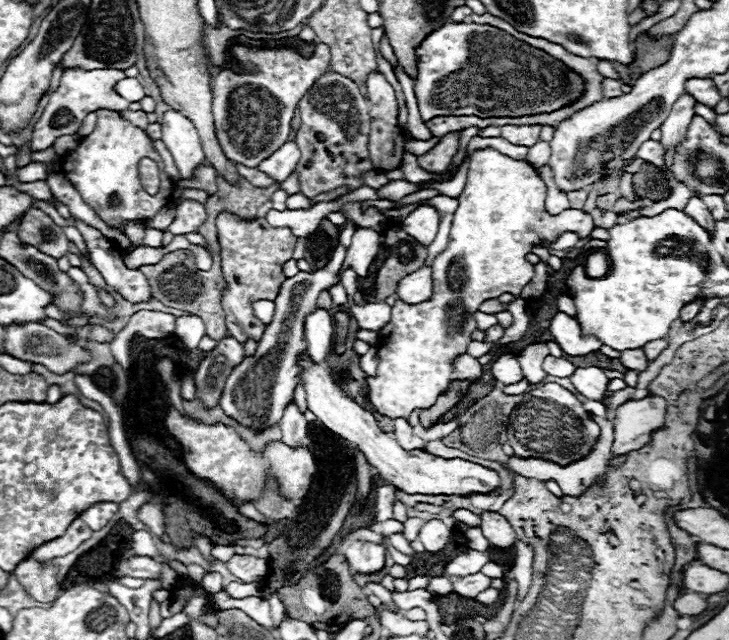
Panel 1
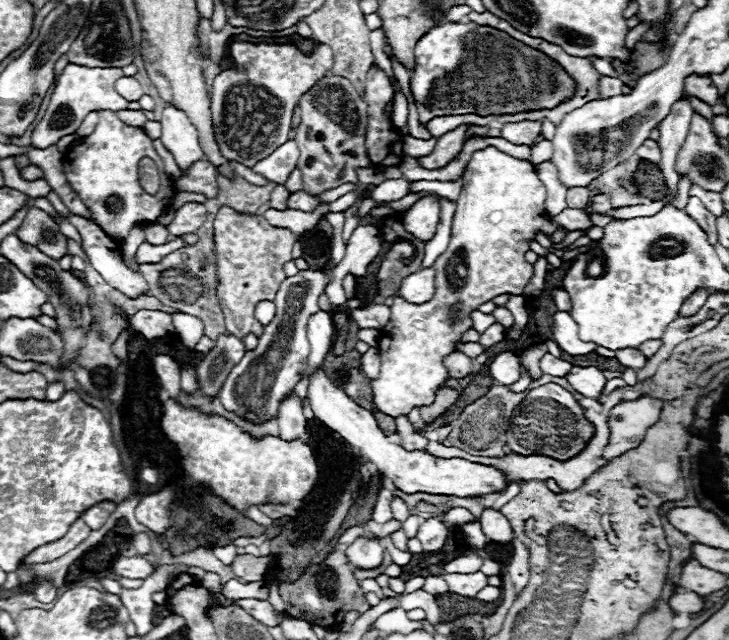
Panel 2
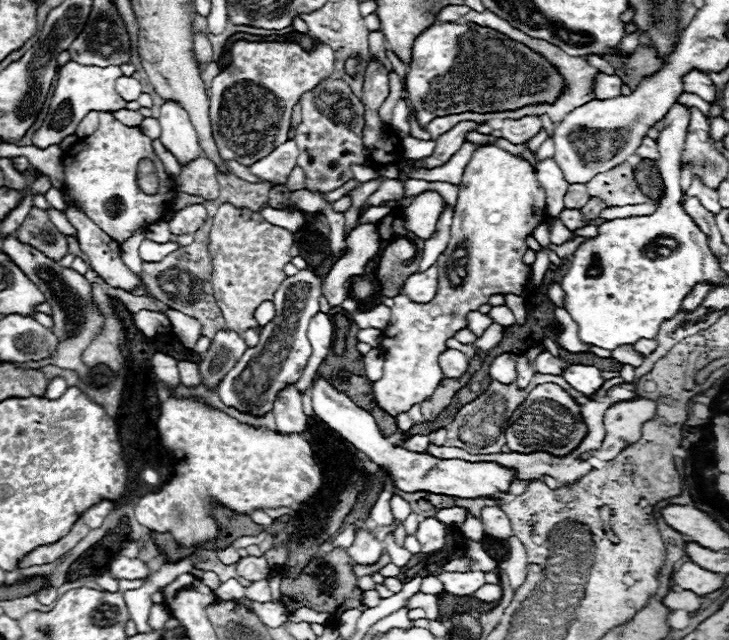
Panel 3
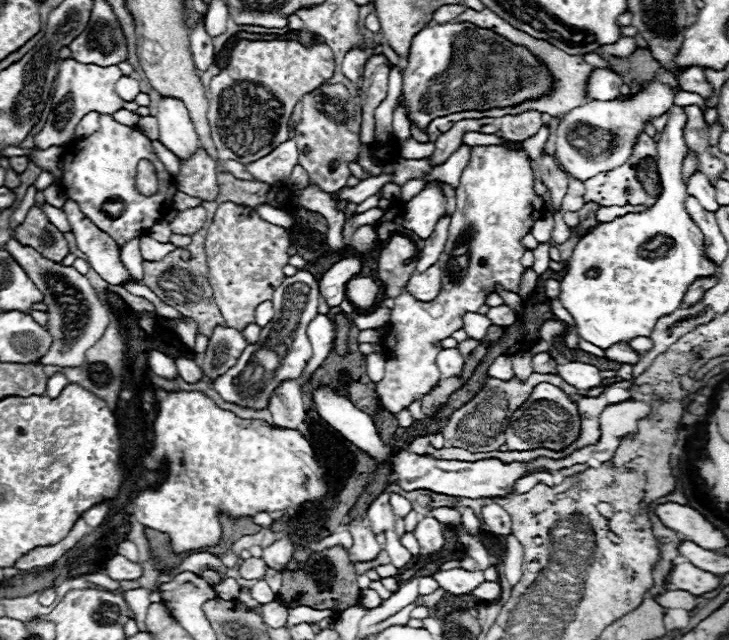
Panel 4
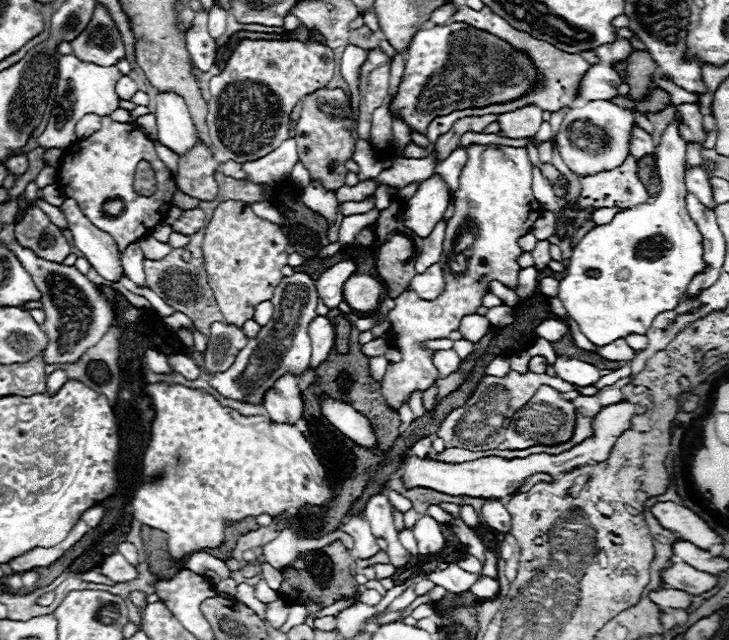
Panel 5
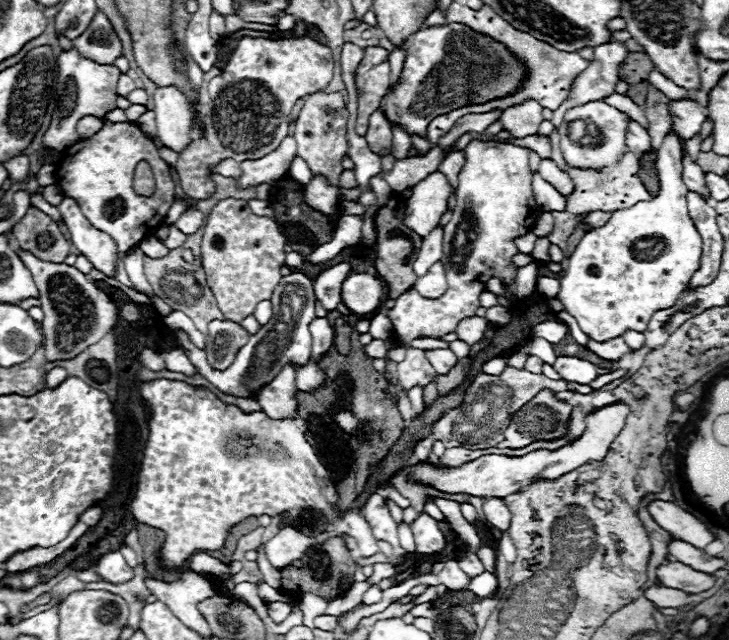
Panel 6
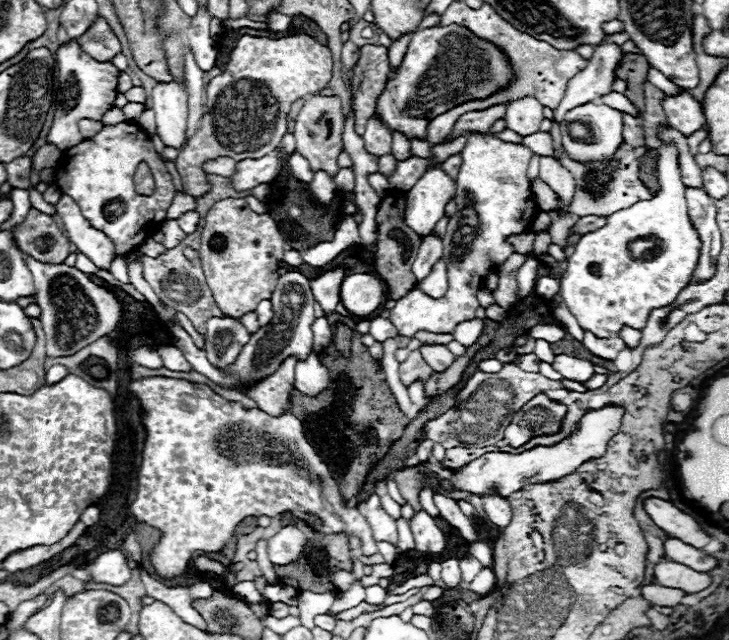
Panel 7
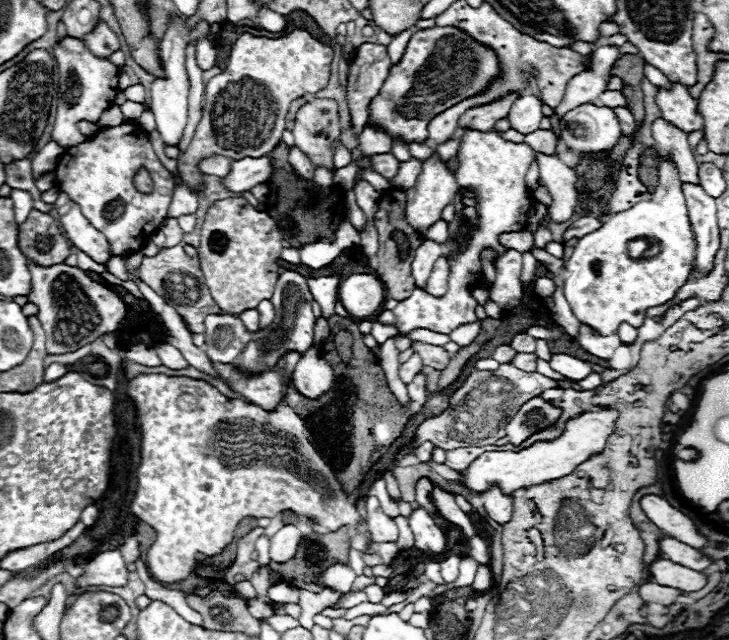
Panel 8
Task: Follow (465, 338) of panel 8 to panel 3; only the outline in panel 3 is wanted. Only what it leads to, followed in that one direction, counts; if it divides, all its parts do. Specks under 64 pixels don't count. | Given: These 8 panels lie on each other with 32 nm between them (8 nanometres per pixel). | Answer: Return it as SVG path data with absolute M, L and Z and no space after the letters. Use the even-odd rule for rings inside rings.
M478 310L468 314L468 330L472 330L476 336L482 336L490 324L494 324L494 320L488 314L482 314Z

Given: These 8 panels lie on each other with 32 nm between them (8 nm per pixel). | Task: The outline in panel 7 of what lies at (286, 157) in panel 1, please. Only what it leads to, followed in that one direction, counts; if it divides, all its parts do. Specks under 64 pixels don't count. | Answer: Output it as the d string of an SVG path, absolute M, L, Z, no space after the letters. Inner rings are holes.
M285 134L282 144L276 152L270 152L264 158L258 158L258 160L246 158L246 160L238 162L238 166L236 166L238 172L236 172L236 176L230 178L230 180L236 180L236 184L232 184L232 186L236 190L250 190L250 188L264 184L264 182L270 184L282 172L284 156L290 156L294 150L296 150L294 136Z

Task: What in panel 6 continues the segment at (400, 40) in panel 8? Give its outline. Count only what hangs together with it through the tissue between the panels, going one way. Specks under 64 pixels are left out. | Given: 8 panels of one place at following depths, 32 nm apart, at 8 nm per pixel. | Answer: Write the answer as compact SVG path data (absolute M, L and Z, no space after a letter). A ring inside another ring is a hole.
M394 48L394 52L390 54L390 82L392 82L392 84L396 84L396 82L398 82L398 78L400 78L400 74L402 74L404 58L406 58L404 48L402 48L402 50Z

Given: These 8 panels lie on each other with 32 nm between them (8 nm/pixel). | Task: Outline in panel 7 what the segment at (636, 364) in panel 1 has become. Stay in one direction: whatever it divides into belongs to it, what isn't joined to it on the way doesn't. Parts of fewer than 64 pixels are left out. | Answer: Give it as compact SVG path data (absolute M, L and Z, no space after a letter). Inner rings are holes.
M584 332L582 346L586 350L590 350L594 356L604 358L604 360L614 360L618 356L618 352L626 348L626 344L624 344L624 340L620 336L612 336L612 338L606 338L606 340L598 340L590 332Z

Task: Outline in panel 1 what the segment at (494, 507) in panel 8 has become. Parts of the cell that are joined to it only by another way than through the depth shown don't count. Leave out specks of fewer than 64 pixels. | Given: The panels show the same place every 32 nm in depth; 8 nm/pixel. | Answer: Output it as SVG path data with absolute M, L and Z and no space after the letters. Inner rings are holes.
M482 512L482 532L488 542L500 550L508 550L516 542L512 526L498 512Z

